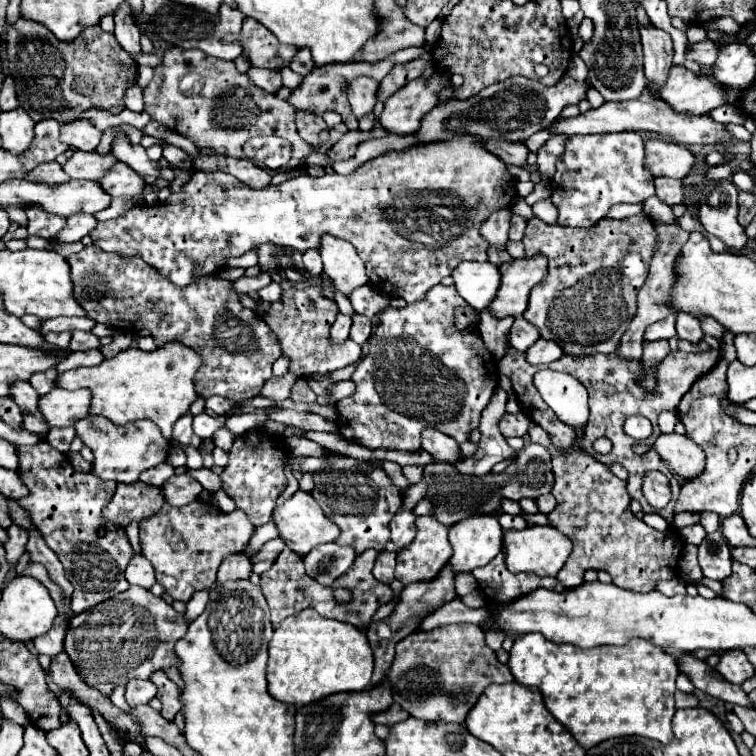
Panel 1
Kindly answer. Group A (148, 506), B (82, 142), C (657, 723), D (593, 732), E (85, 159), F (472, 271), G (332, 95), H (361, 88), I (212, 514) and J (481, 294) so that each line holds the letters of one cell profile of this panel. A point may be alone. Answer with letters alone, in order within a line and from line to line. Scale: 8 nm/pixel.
A
B
C D
E
F J
G
H
I

